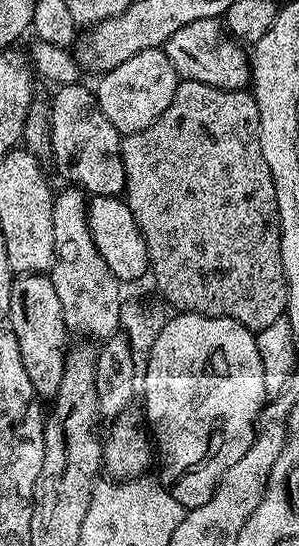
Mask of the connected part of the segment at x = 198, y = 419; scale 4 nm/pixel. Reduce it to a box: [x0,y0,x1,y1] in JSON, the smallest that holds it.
[141,312,269,510]

